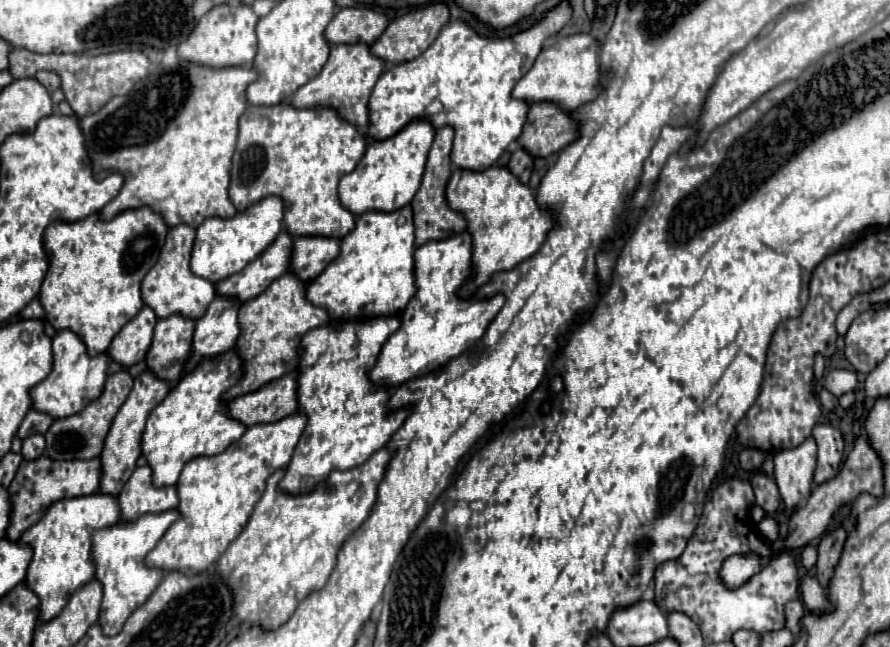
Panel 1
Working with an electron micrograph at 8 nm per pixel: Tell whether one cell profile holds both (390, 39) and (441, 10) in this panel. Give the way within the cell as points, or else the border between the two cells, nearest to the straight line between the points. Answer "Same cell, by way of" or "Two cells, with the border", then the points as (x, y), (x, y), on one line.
Same cell, by way of (412, 16)

